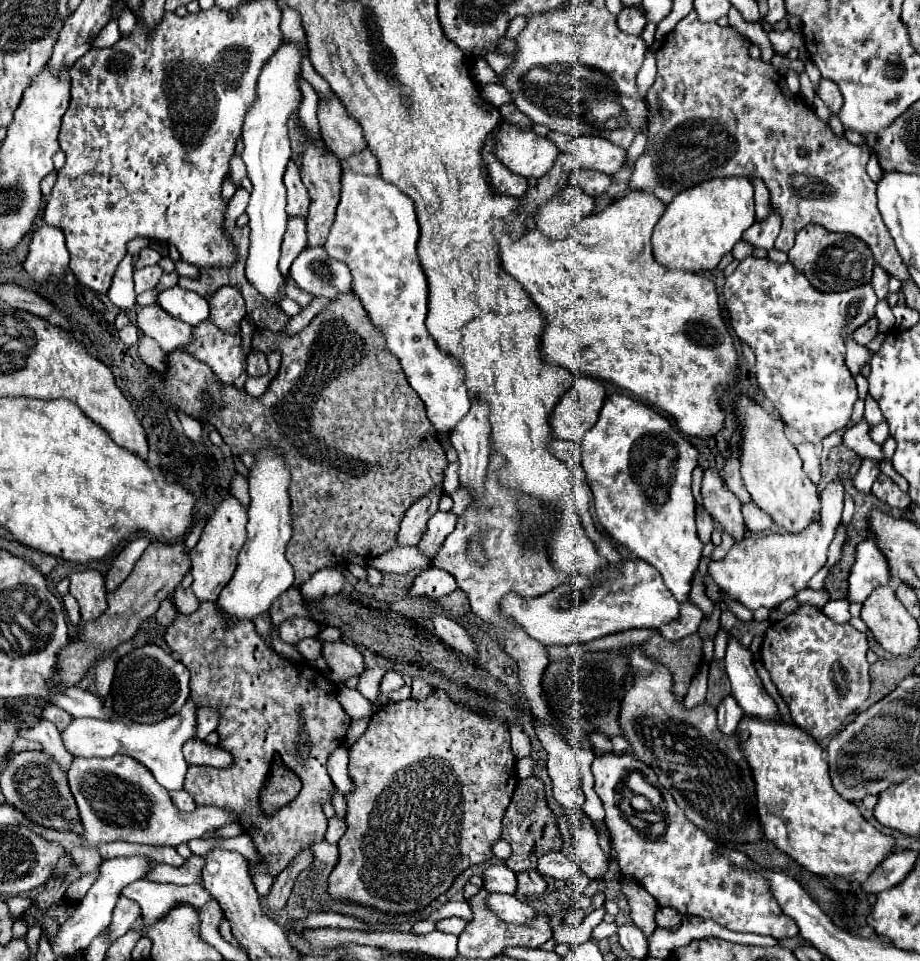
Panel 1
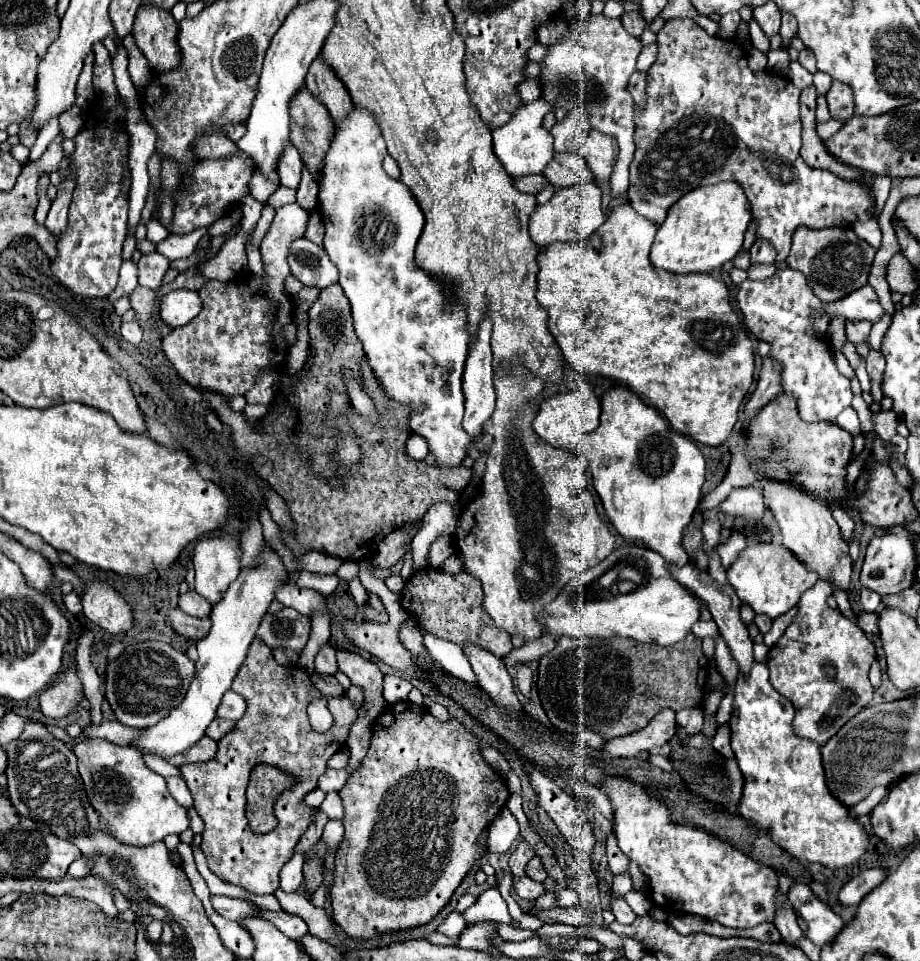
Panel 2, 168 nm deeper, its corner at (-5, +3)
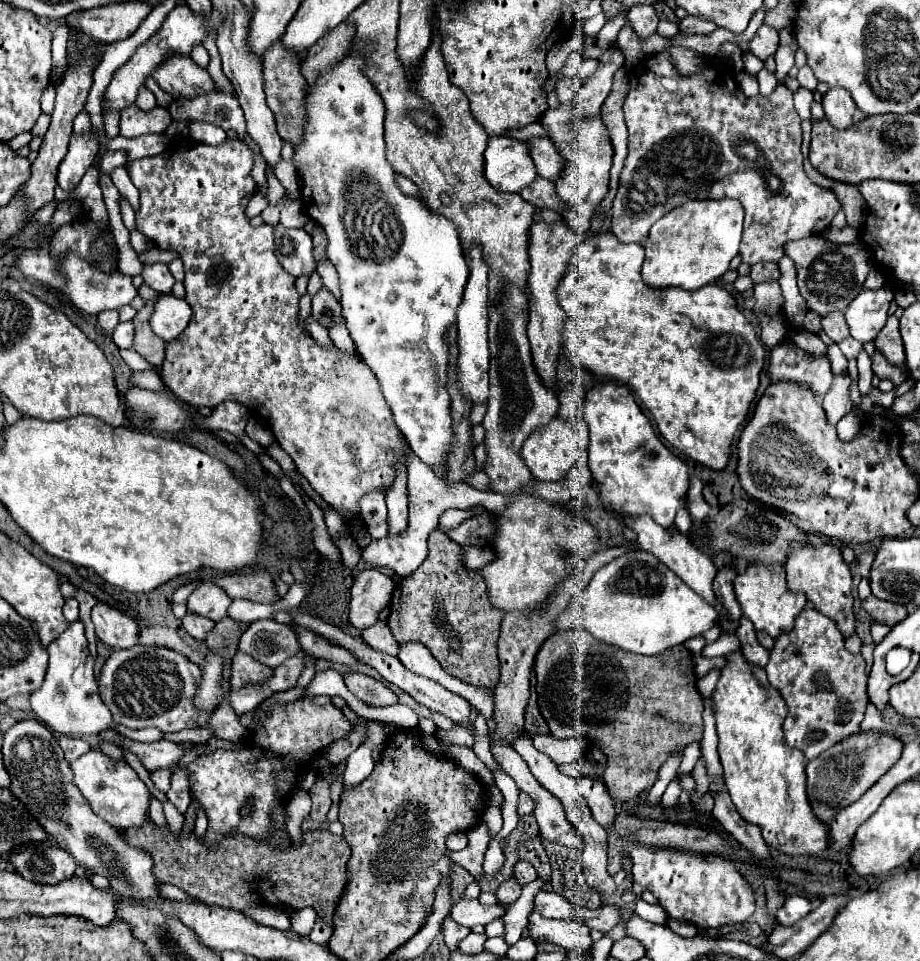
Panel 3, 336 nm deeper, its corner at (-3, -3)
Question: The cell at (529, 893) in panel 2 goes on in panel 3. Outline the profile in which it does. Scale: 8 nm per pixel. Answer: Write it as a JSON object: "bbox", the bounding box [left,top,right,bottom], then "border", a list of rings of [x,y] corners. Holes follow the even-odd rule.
{"bbox":[534,892,576,920],"border":[[[538,892],[534,906],[546,918],[554,918],[554,920],[574,920],[576,918],[576,906],[572,906],[568,900],[564,900],[556,892]]]}

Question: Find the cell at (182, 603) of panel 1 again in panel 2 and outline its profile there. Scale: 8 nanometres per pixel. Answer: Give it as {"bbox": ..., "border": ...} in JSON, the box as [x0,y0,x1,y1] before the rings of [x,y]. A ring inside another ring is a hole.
{"bbox":[178,590,210,618],"border":[[[194,590],[186,592],[186,594],[180,594],[180,600],[178,600],[178,608],[190,616],[196,616],[196,618],[206,618],[210,614],[210,602],[204,600],[200,594],[196,594]]]}

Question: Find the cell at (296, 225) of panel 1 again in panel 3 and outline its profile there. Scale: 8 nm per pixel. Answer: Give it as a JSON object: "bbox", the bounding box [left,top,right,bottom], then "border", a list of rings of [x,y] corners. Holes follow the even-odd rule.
{"bbox":[128,140,408,518],"border":[[[180,140],[172,142],[166,152],[158,154],[158,156],[148,156],[148,158],[140,158],[134,160],[128,166],[128,176],[132,180],[132,184],[138,188],[140,192],[140,210],[136,212],[136,230],[142,232],[148,240],[152,240],[152,244],[156,244],[162,250],[172,250],[178,252],[180,258],[188,258],[184,260],[184,286],[186,286],[186,302],[192,308],[192,320],[186,326],[186,330],[166,346],[166,360],[162,364],[162,380],[164,384],[186,404],[198,408],[198,406],[208,406],[208,408],[216,408],[222,402],[234,400],[244,404],[248,410],[256,412],[258,416],[262,416],[264,420],[270,422],[272,432],[278,440],[278,444],[282,446],[284,452],[288,452],[288,456],[294,460],[296,470],[310,482],[310,486],[314,488],[316,494],[322,496],[324,502],[328,502],[342,518],[346,516],[354,516],[360,512],[360,498],[372,490],[382,490],[386,492],[396,478],[396,460],[402,460],[406,464],[406,450],[408,444],[404,440],[404,436],[400,434],[394,418],[392,418],[392,410],[388,408],[384,394],[380,390],[380,384],[376,380],[376,376],[372,374],[372,370],[368,368],[368,364],[360,358],[360,354],[346,354],[340,348],[322,348],[298,322],[298,302],[300,302],[300,294],[296,292],[294,286],[294,276],[288,274],[280,262],[274,256],[274,225],[262,224],[259,227],[250,226],[248,216],[244,214],[244,208],[248,204],[248,200],[257,191],[256,182],[250,176],[252,170],[252,152],[250,148],[242,142],[242,140],[224,140],[224,144],[220,146],[210,146],[210,144],[196,144],[192,148],[186,148],[180,144]]]}

